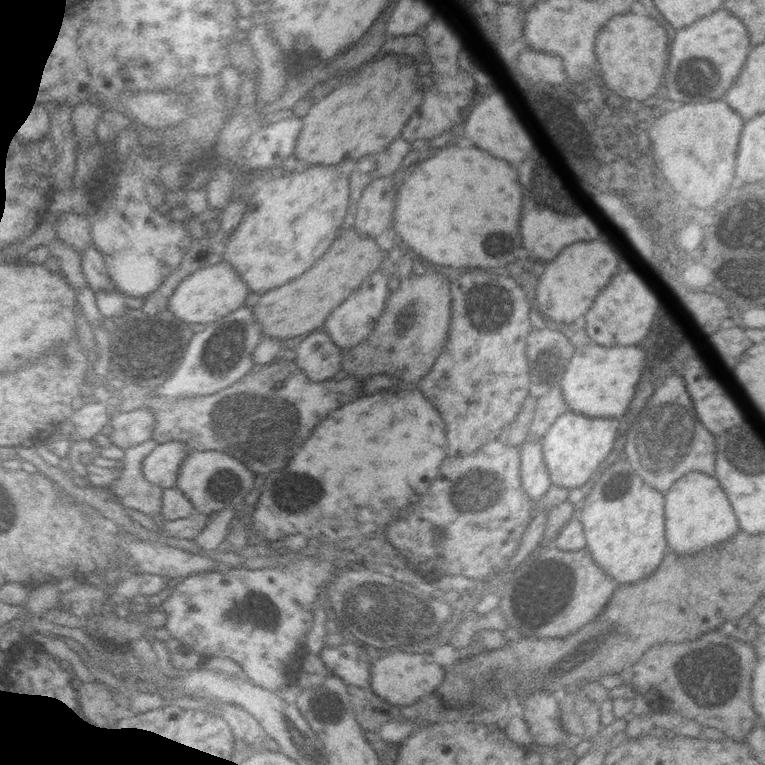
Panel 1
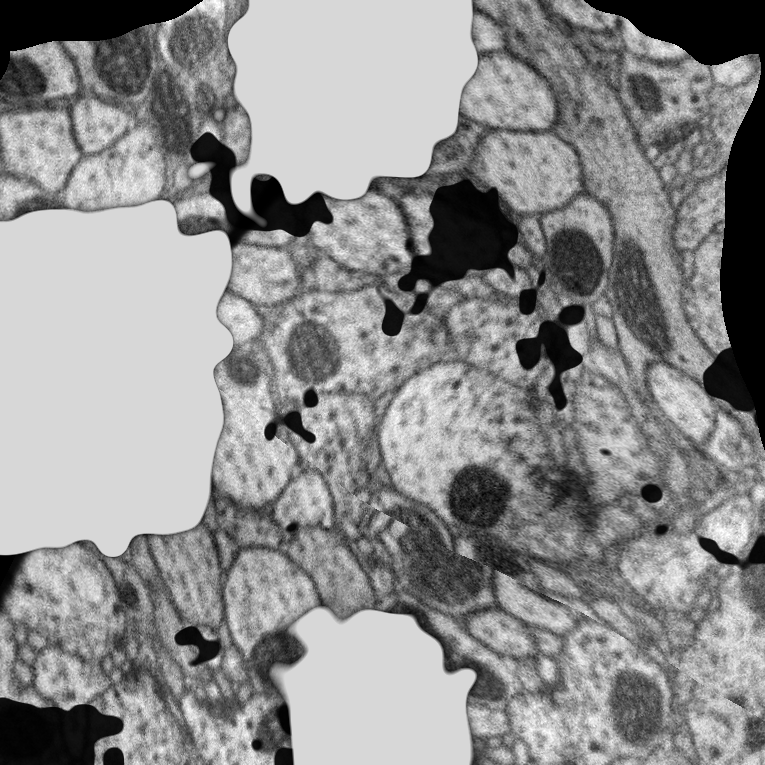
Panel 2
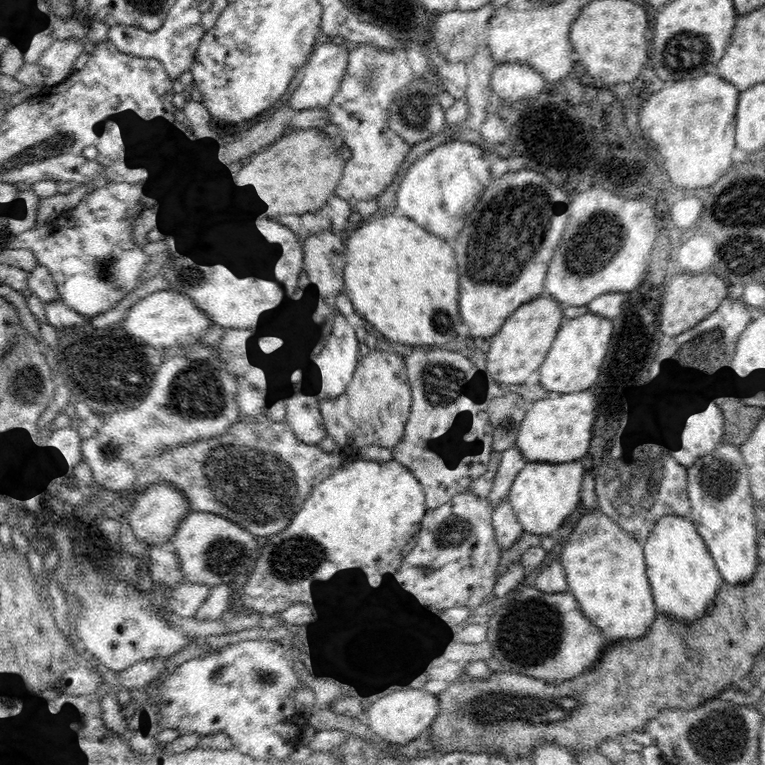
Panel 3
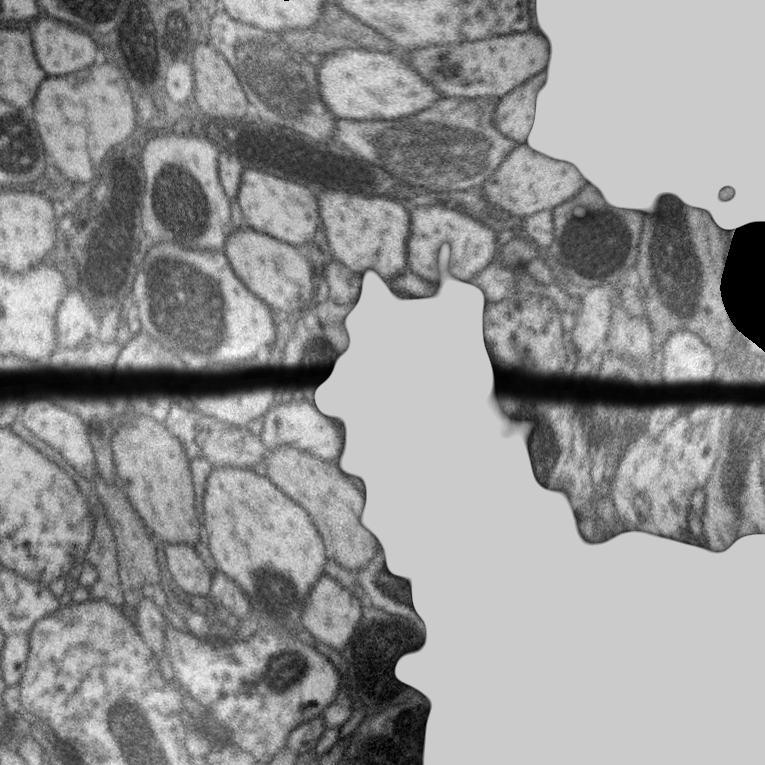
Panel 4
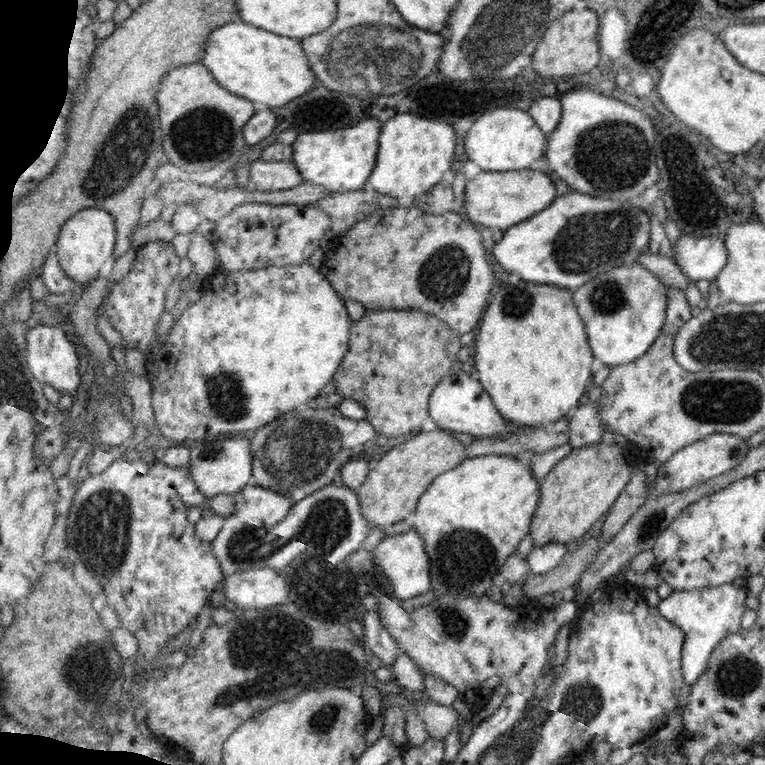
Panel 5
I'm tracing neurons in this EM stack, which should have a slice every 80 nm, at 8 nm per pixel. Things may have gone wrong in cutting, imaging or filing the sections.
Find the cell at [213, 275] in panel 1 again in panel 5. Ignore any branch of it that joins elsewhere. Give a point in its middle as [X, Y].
[401, 559]

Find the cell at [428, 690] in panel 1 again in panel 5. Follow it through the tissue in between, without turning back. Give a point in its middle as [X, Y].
[86, 240]

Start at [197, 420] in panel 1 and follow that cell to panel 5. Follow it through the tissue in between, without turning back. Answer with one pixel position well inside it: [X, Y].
[301, 450]

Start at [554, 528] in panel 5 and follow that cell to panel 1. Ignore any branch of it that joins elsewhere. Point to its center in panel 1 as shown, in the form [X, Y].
[368, 112]

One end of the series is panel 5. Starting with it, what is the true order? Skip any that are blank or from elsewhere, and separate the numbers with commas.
5, 2, 4, 3, 1

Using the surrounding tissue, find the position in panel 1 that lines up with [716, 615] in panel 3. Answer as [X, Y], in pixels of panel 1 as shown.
[724, 565]

